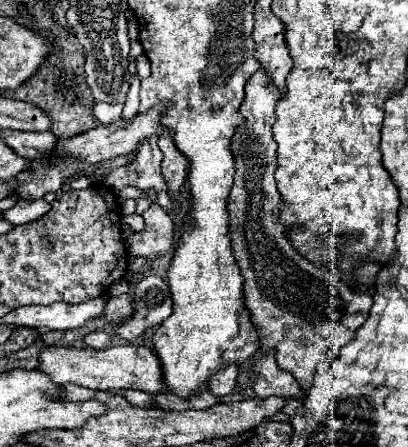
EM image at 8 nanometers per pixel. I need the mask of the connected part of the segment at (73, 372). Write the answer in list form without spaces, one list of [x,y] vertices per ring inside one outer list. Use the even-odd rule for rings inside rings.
[[[132,343],[108,347],[108,349],[76,349],[76,347],[58,347],[50,345],[44,347],[38,355],[36,369],[44,371],[52,383],[76,383],[88,389],[140,389],[146,393],[162,393],[164,381],[162,381],[162,369],[160,359],[156,353],[148,347],[136,347]]]

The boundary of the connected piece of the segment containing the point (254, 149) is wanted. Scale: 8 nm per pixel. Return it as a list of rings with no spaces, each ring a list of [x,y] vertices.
[[[266,71],[254,73],[246,85],[246,97],[240,107],[246,121],[232,137],[236,177],[228,197],[230,239],[244,275],[246,305],[262,339],[260,355],[274,349],[278,369],[292,373],[300,387],[308,391],[316,365],[336,359],[340,349],[354,339],[354,332],[368,318],[373,303],[372,283],[380,267],[366,263],[356,271],[355,285],[338,283],[330,267],[316,267],[288,243],[286,229],[278,221],[282,197],[274,183],[278,145],[272,139],[272,125],[276,121],[274,105],[280,97]]]

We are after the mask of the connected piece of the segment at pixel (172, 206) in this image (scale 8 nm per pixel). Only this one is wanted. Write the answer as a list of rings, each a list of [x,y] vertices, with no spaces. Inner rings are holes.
[[[158,135],[152,139],[142,139],[138,147],[136,159],[126,167],[116,167],[106,175],[106,185],[114,191],[132,185],[138,189],[154,187],[158,193],[158,203],[172,215],[178,209],[178,201],[174,201],[166,191],[166,181],[160,175],[162,153],[158,151]]]

